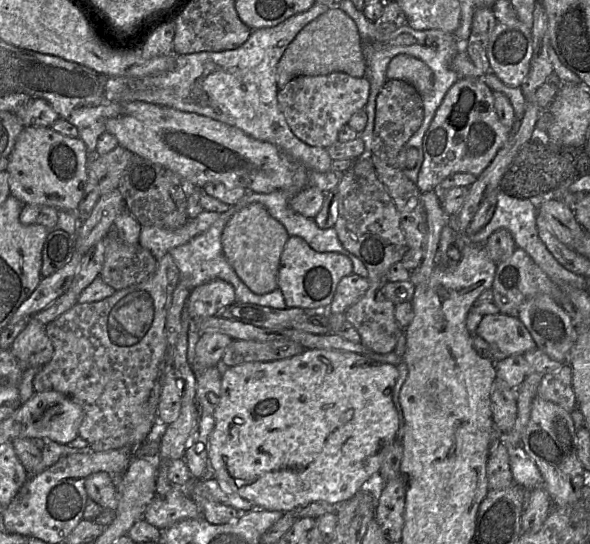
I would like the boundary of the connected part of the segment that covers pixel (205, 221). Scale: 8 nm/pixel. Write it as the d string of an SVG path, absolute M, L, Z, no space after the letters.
M204 210L197 217L188 219L183 226L176 229L142 226L139 244L148 249L159 261L172 248L187 243L207 230L219 217L220 213Z

